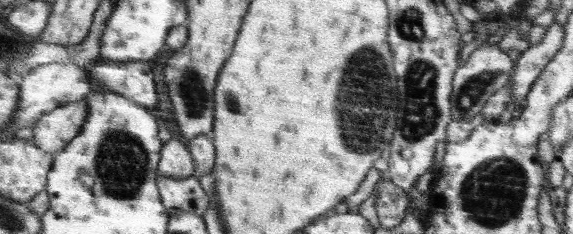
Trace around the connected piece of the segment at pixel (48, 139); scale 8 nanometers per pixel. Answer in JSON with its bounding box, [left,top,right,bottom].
[33,98,90,155]

